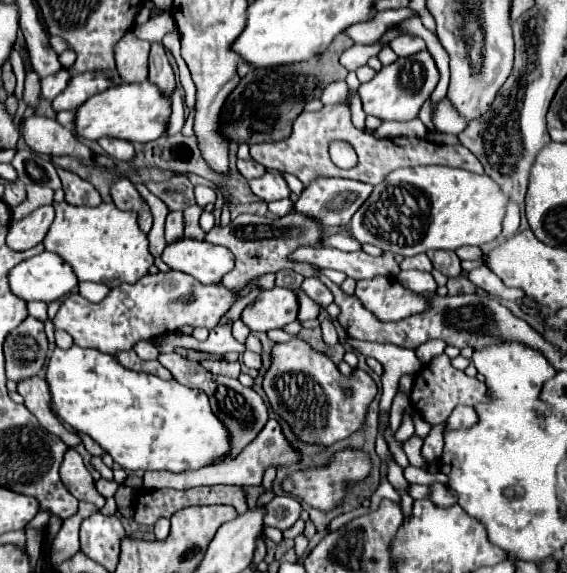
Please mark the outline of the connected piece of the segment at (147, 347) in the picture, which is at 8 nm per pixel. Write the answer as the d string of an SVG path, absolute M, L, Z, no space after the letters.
M139 341L133 351L141 357L141 359L155 359L155 355L159 355L159 351L155 349L155 345L151 341Z

